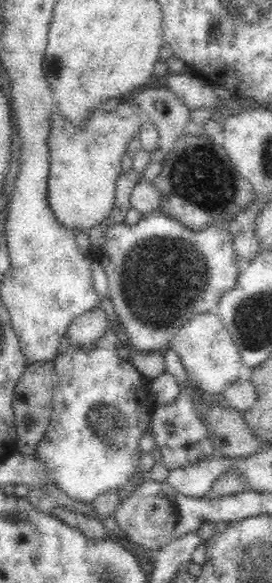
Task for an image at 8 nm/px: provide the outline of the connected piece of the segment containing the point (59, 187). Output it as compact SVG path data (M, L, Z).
M119 103L113 111L107 111L105 107L89 109L77 125L71 117L63 115L59 107L49 113L45 135L45 145L49 151L45 197L51 213L61 225L73 231L87 231L111 213L121 159L127 151L127 143L139 133L143 121L147 121L143 109L129 103Z

